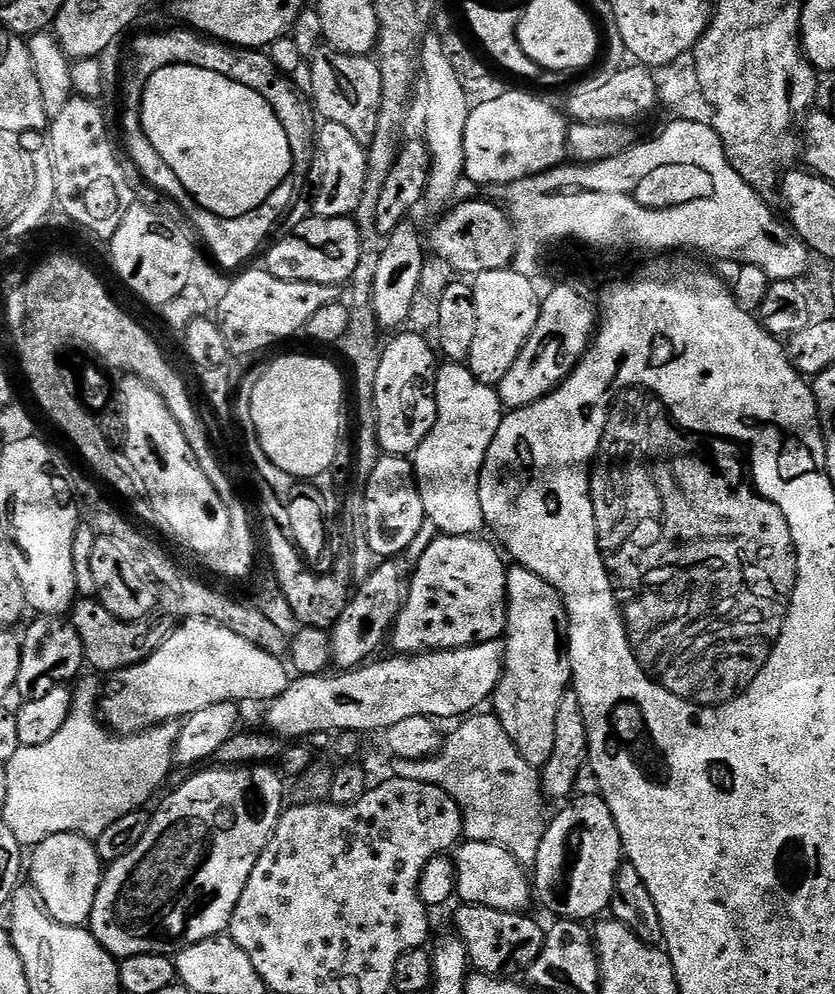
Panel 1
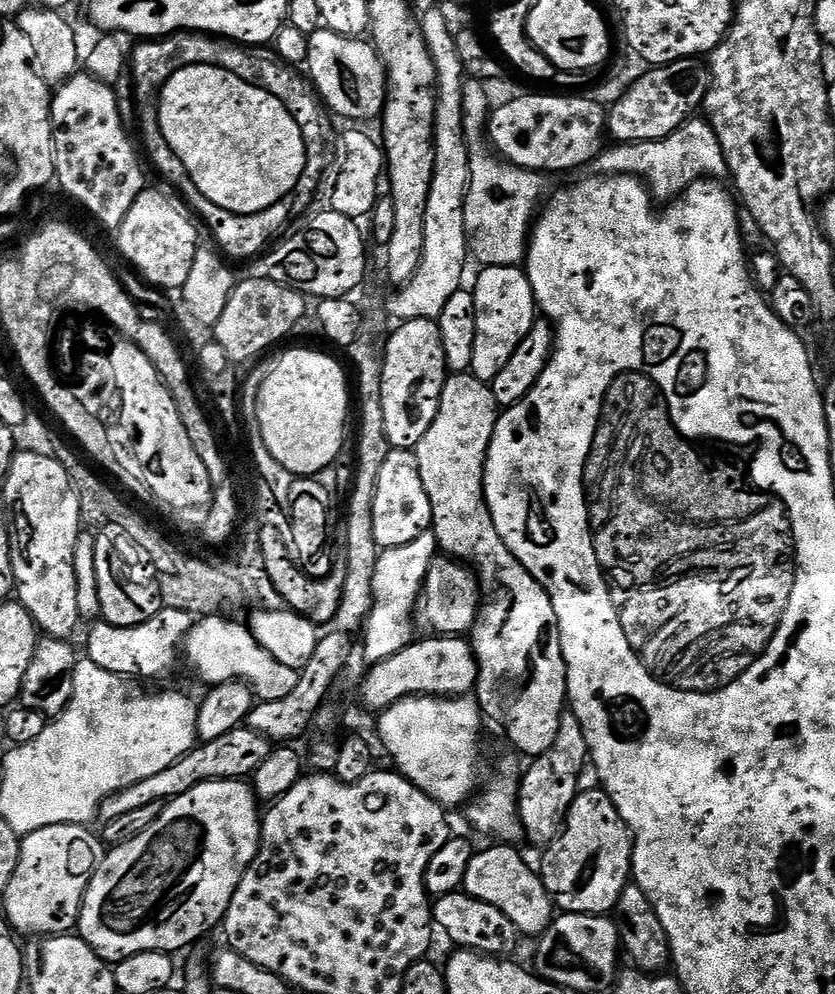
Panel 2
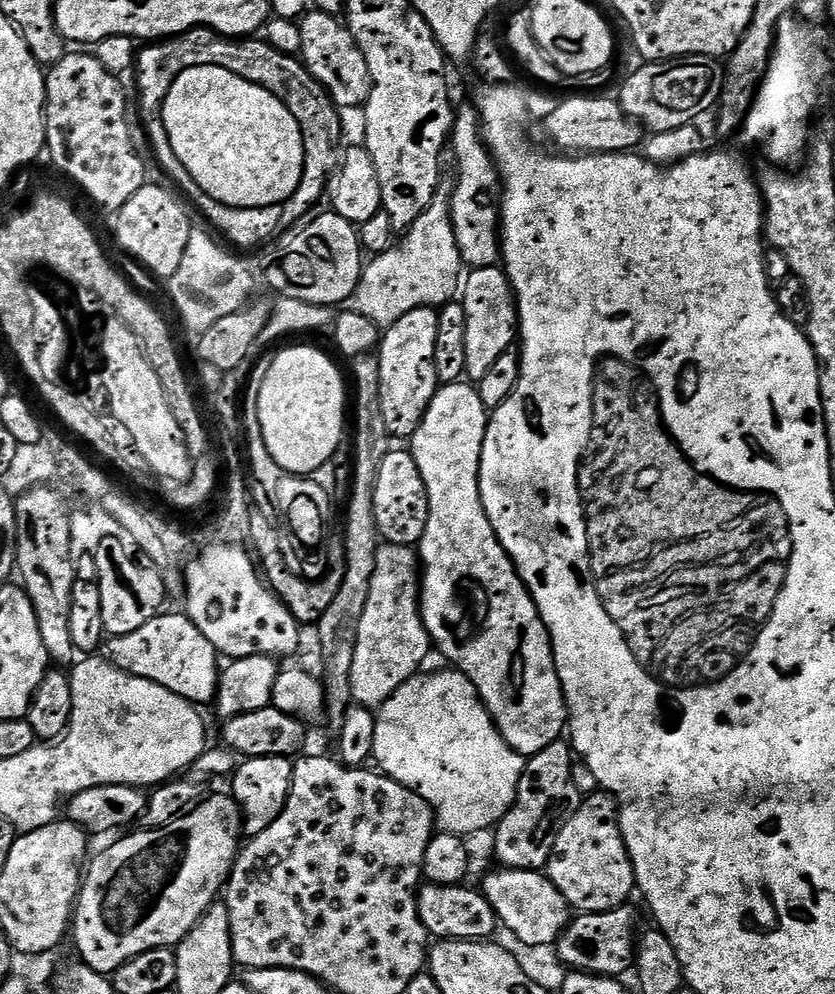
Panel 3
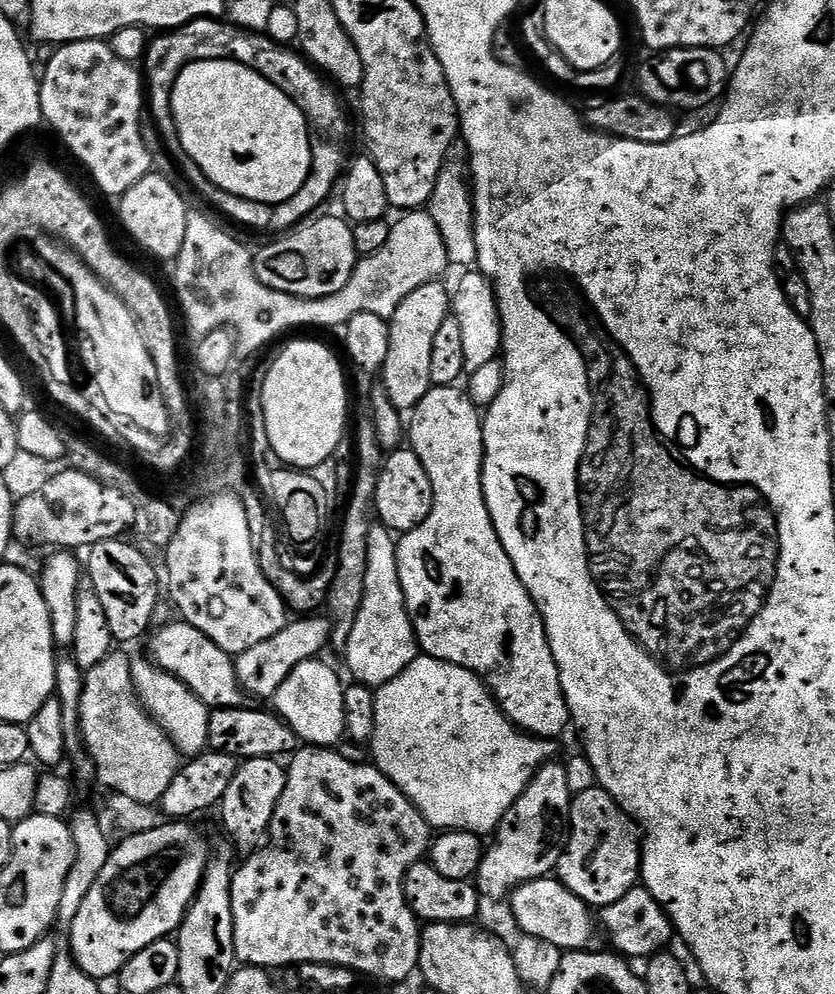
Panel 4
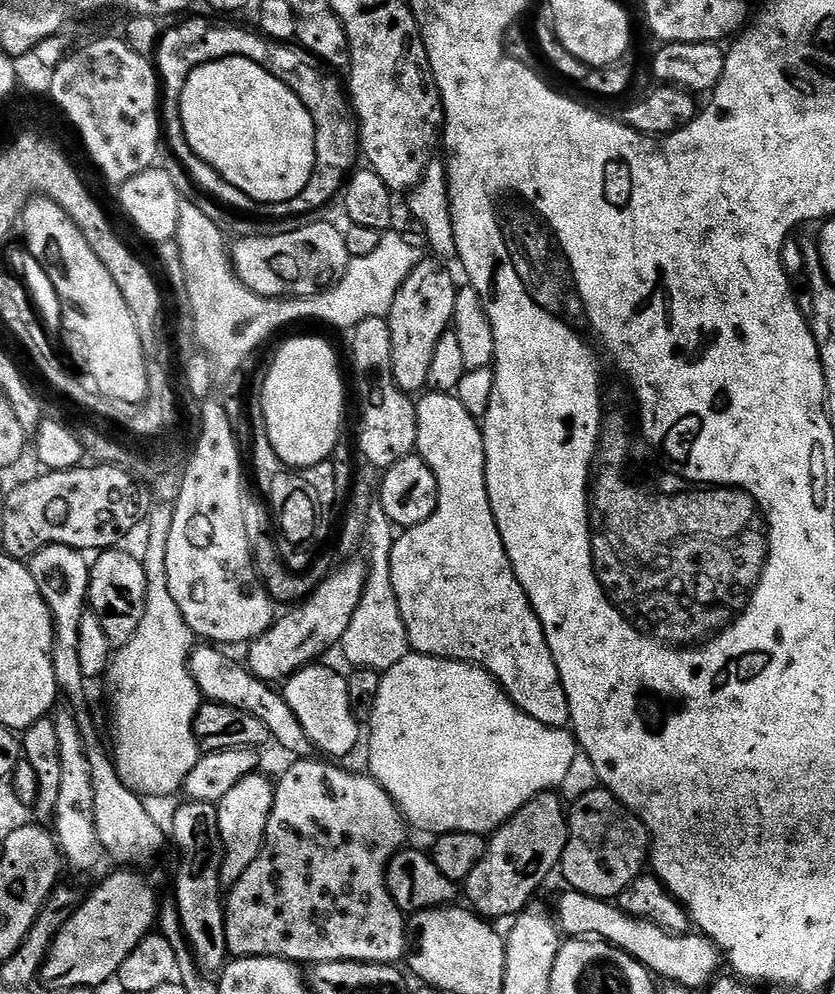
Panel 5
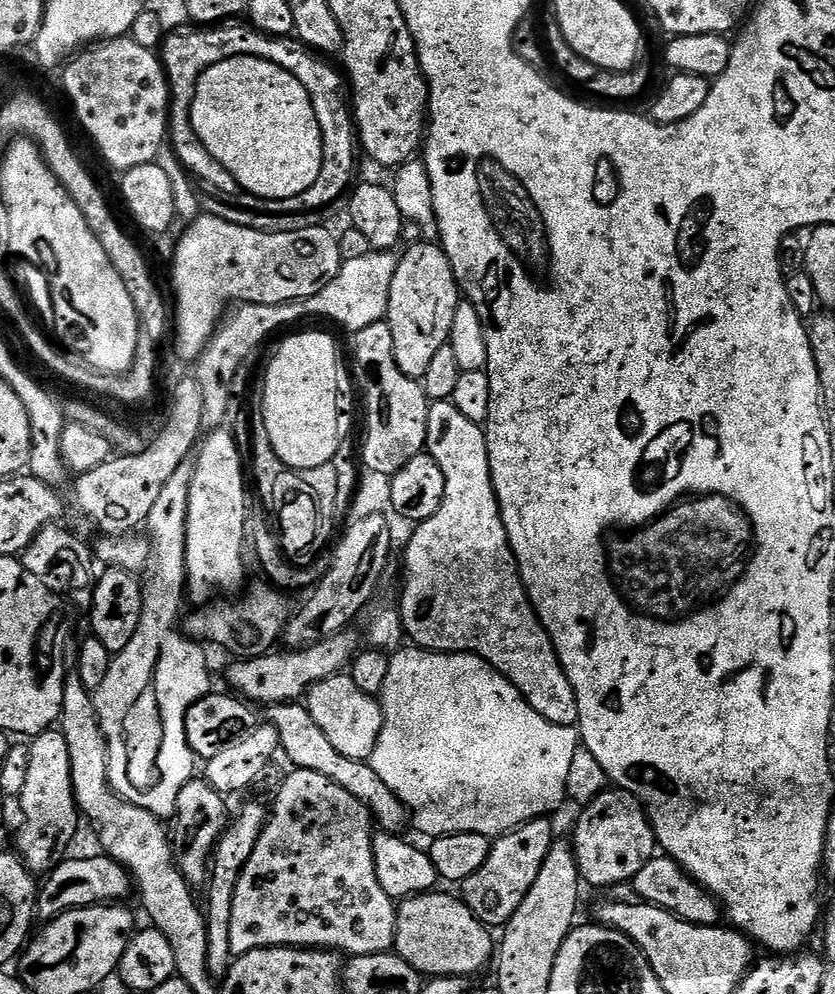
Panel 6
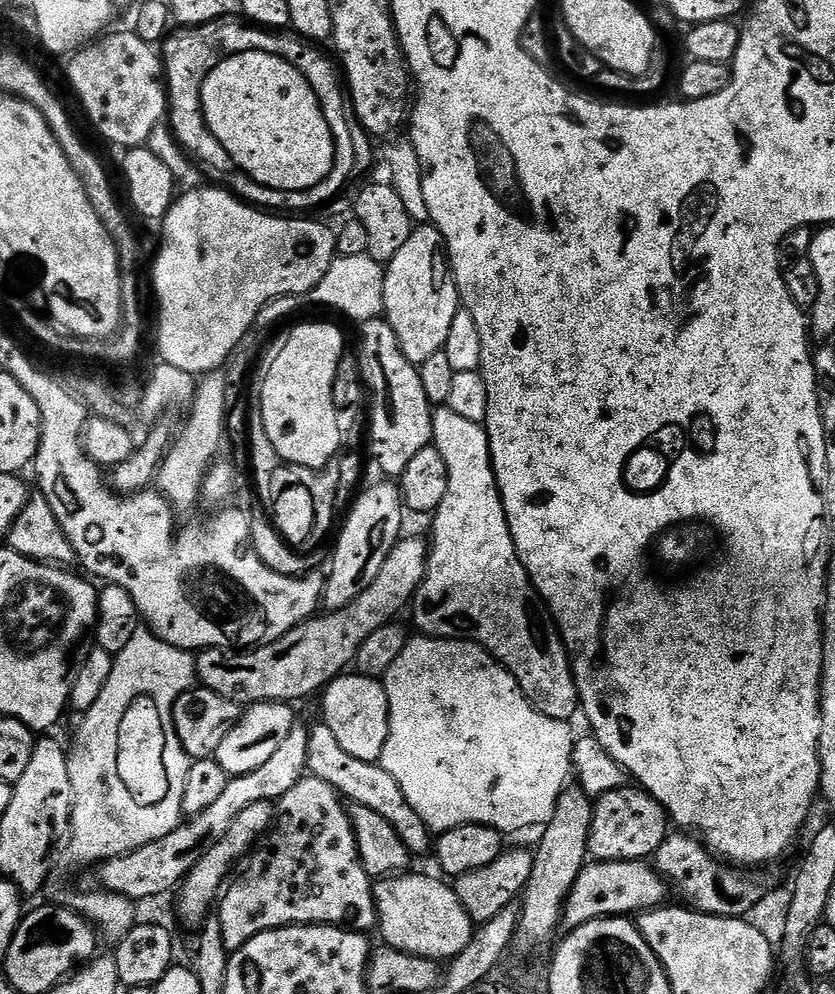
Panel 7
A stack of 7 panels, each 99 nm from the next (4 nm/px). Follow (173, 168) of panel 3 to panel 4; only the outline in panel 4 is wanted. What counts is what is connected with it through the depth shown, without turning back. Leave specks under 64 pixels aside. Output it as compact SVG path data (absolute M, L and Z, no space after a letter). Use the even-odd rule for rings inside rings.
M194 22L183 24L180 28L174 28L165 31L163 34L151 41L148 46L148 51L145 52L142 61L142 72L146 77L146 90L149 96L146 104L150 109L150 116L156 119L156 128L160 131L160 136L164 139L165 152L178 165L180 171L186 174L186 180L189 185L192 185L195 180L200 180L200 184L195 188L204 200L208 200L209 205L213 209L217 208L220 203L220 195L224 193L221 188L216 188L213 184L208 188L204 188L204 184L208 181L204 175L198 170L198 166L188 158L184 160L184 156L180 156L180 149L176 148L178 138L178 130L174 122L174 114L172 113L172 87L176 85L178 74L182 74L182 70L186 66L192 64L192 46L194 46ZM154 94L154 95L152 95Z

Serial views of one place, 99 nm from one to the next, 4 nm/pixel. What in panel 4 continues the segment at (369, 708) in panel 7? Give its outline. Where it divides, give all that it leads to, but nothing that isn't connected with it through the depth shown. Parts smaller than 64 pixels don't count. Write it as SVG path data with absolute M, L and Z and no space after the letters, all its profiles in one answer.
M323 659L307 660L294 670L278 686L274 697L274 711L285 724L296 732L297 737L305 745L318 748L332 748L341 739L345 739L346 714L344 713L345 681L340 681L340 676L328 664L323 664Z

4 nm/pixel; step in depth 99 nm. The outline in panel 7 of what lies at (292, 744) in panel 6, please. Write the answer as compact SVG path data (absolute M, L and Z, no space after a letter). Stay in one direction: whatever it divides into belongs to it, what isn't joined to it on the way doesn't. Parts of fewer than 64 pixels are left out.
M317 723L317 728L310 731L310 754L308 755L308 772L316 776L322 782L326 782L336 792L340 793L345 801L367 806L369 810L375 810L381 818L386 818L390 826L394 826L394 834L406 846L406 850L411 852L413 857L429 855L434 844L434 836L430 829L424 825L422 818L414 814L414 806L406 802L406 794L386 774L386 770L381 768L379 763L371 764L362 762L362 758L354 758L338 746L338 738L334 738L334 730L326 723Z

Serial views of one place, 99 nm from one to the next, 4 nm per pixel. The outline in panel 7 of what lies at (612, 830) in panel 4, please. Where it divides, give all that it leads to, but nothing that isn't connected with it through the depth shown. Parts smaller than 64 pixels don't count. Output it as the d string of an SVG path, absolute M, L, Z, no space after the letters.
M625 786L618 790L610 790L610 794L599 797L592 810L592 825L590 826L590 842L588 855L593 861L605 860L642 860L655 857L658 846L670 835L668 811L659 804L650 793L639 786Z

